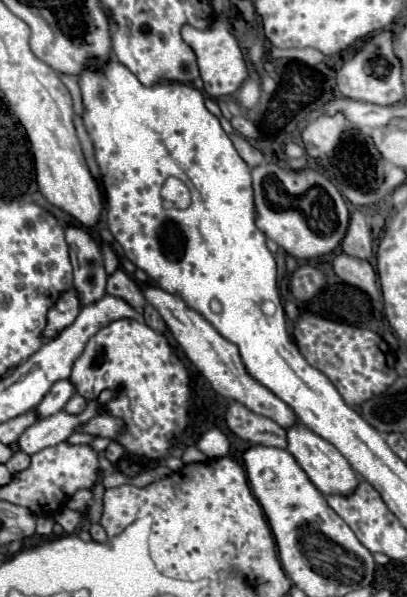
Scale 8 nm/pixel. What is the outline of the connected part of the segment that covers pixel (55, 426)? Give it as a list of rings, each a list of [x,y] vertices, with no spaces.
[[[103,391],[99,395],[97,401],[89,401],[87,403],[87,409],[81,413],[81,415],[69,415],[65,411],[59,411],[51,417],[45,417],[45,419],[37,419],[19,439],[17,439],[17,445],[19,445],[19,451],[27,453],[27,455],[33,455],[45,447],[51,447],[51,445],[57,445],[61,441],[65,441],[77,425],[89,421],[91,417],[95,417],[99,413],[99,407],[103,403],[107,403],[109,399],[113,397],[111,391]]]

